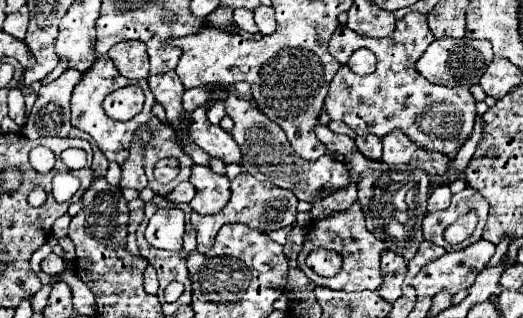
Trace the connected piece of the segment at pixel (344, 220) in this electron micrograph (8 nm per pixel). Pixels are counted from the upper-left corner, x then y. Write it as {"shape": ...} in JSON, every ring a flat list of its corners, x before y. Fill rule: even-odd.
{"shape":[[353,202,349,210,345,212,333,212,331,216,313,222,307,228,307,236,303,242,303,250,299,252,299,268,301,272,305,272,305,276,309,276,317,286,327,286,331,290,345,290,345,292,355,292,355,290,371,290,371,292,379,292,379,288,383,286,383,274,381,274,381,254,387,250,387,244,379,238,375,238,367,226,365,226,365,216,363,216,363,206,361,202],[317,248,327,248,327,250,335,250,337,254,343,256,343,268,337,276,333,278,323,278,317,276,313,270,307,268,305,264,305,256,311,250]]}

